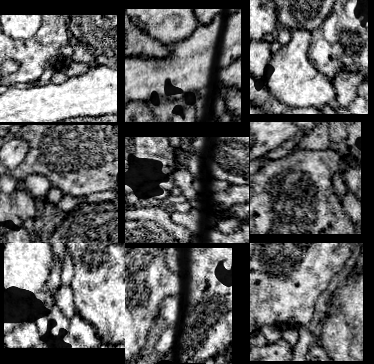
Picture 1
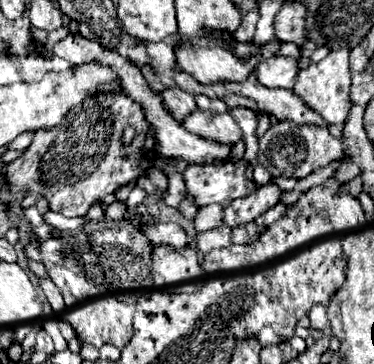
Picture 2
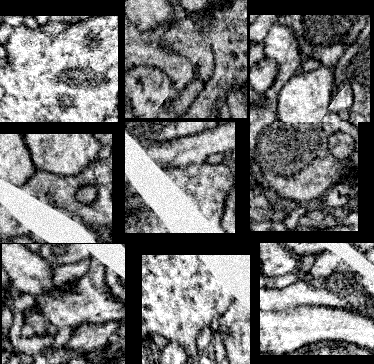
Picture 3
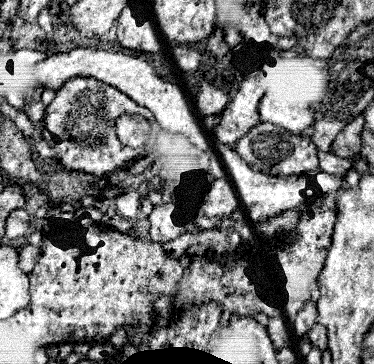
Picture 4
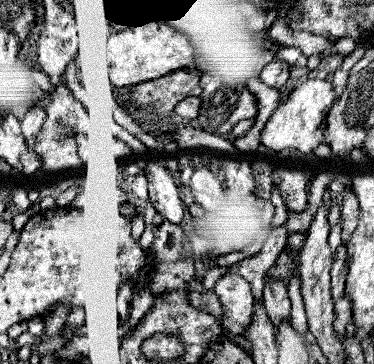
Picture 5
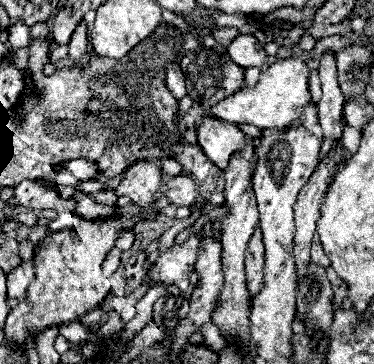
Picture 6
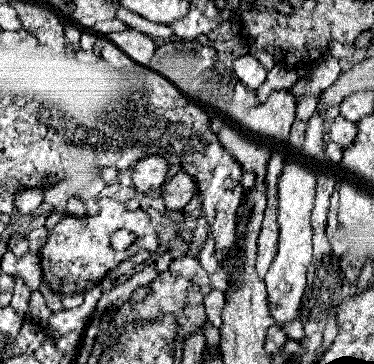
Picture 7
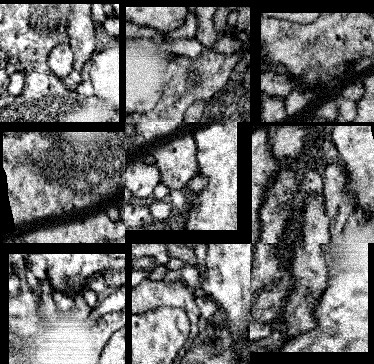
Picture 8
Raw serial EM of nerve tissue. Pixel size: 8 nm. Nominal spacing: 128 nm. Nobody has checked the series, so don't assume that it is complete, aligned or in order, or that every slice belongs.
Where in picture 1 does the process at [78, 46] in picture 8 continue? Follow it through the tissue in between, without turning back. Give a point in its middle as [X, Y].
[91, 150]

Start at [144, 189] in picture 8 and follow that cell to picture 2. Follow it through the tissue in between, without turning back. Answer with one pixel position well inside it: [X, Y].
[247, 209]

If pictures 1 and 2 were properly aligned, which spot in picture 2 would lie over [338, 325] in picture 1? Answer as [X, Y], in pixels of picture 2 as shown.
[359, 313]

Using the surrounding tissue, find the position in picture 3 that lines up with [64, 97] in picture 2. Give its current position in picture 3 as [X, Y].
[298, 342]

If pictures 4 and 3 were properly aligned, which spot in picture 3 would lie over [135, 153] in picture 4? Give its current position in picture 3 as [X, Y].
[336, 165]

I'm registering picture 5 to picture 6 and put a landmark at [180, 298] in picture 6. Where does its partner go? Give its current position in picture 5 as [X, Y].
[204, 298]

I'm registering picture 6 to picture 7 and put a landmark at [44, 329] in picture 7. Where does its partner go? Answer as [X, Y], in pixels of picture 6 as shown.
[46, 352]

